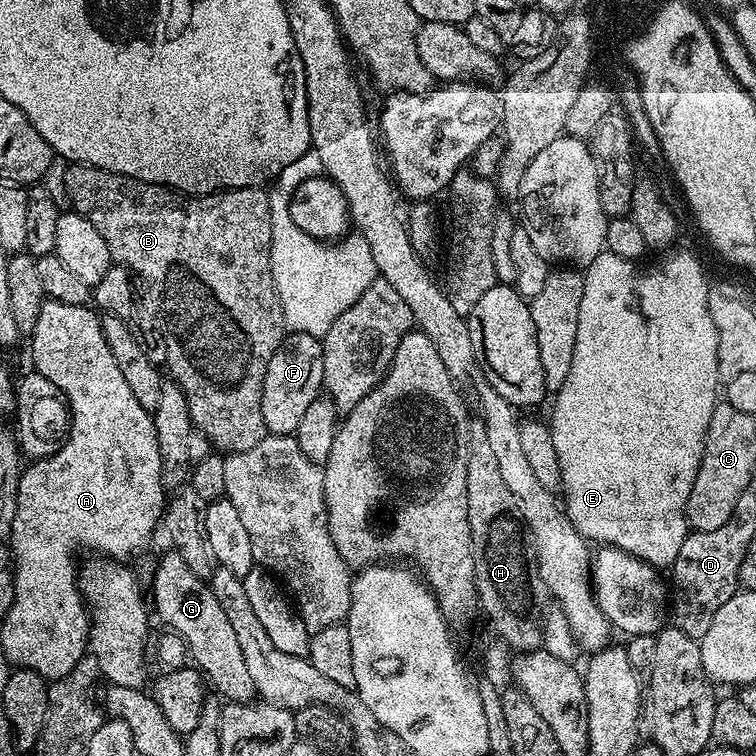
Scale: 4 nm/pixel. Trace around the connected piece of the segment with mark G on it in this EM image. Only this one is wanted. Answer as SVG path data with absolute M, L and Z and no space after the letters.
M168 550L156 564L150 604L155 615L157 612L184 639L189 654L196 659L193 660L195 667L204 673L211 687L213 684L221 692L219 695L225 701L247 704L257 699L254 677L246 666L242 649L238 647L238 637L234 634L234 626L230 626L230 618L226 618L226 610L222 610L218 598L214 598L211 587L201 576L194 574L190 566L186 566L186 558L175 550Z

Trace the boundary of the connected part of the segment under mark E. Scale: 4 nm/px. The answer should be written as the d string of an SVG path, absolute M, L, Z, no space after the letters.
M607 250L586 265L583 273L582 310L578 310L578 338L574 342L574 362L570 362L570 374L566 374L566 382L555 393L556 405L552 408L550 419L554 450L558 450L558 466L562 466L562 504L570 522L583 534L585 540L597 540L597 545L621 548L623 552L629 552L631 556L646 561L657 570L667 569L670 562L676 559L690 531L684 513L686 498L690 498L690 486L694 486L694 478L702 462L710 414L714 414L718 393L722 388L718 370L718 330L708 309L709 277L704 277L703 266L690 253L675 252L671 253L673 256L661 268L652 268L649 272L643 272L639 263L618 258L618 254Z

